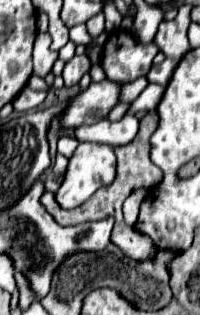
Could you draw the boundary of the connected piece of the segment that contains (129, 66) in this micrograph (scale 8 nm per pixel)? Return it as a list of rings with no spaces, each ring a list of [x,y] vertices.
[[[114,39],[104,45],[102,51],[102,69],[108,79],[118,83],[130,83],[142,75],[146,75],[152,67],[152,59],[156,57],[158,47],[154,43],[142,45],[136,39]]]

